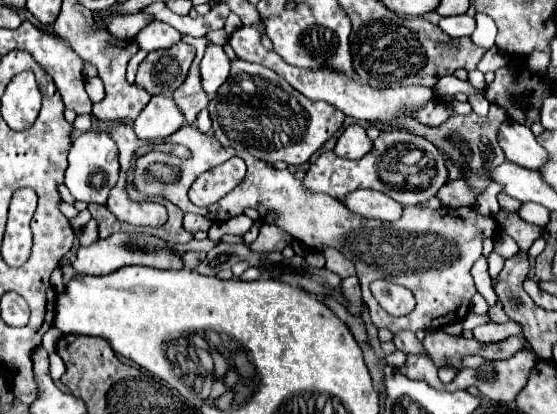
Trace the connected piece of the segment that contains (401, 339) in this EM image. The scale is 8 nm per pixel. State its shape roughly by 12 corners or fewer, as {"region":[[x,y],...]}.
{"region":[[414,332],[394,334],[400,352],[428,356]]}

